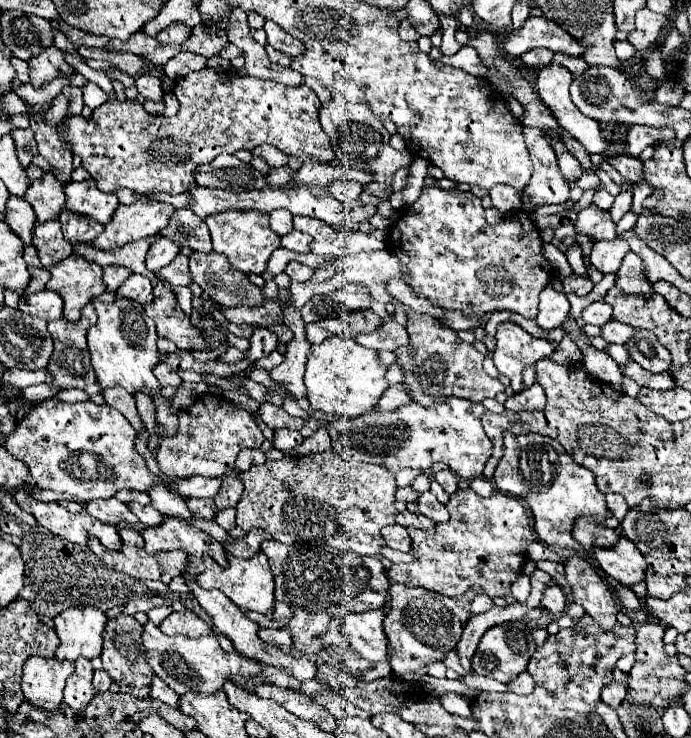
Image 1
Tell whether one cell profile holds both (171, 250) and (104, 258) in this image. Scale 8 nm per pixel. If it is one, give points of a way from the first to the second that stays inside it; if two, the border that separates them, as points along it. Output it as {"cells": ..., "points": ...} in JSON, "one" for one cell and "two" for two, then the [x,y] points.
{"cells":"two","points":[[155,273],[149,272],[149,269],[145,266],[145,260],[147,252],[158,237]]}

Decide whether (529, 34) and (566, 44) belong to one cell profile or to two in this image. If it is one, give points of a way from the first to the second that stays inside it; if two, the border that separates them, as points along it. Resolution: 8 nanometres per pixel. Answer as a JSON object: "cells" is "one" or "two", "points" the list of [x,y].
{"cells":"one","points":[[547,42]]}

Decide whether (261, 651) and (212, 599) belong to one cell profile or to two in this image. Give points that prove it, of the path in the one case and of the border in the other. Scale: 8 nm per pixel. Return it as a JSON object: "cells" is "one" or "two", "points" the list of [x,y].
{"cells":"one","points":[[235,633]]}

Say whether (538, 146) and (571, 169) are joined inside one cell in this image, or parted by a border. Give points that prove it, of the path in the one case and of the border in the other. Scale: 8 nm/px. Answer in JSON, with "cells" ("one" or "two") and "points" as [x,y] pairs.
{"cells":"two","points":[[550,143],[550,145],[553,147],[553,150],[555,151],[557,157],[557,164],[559,165],[561,174],[565,177],[565,180],[568,181]]}

